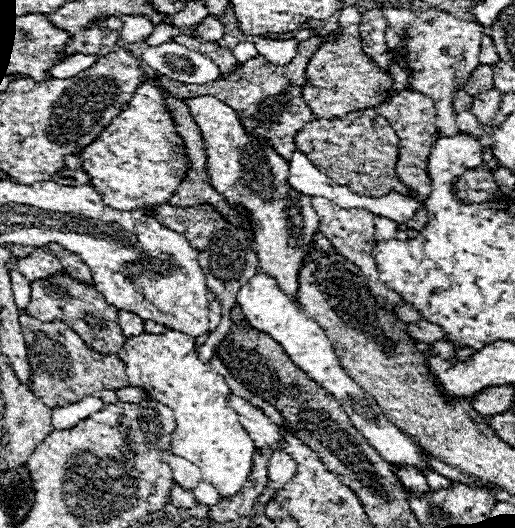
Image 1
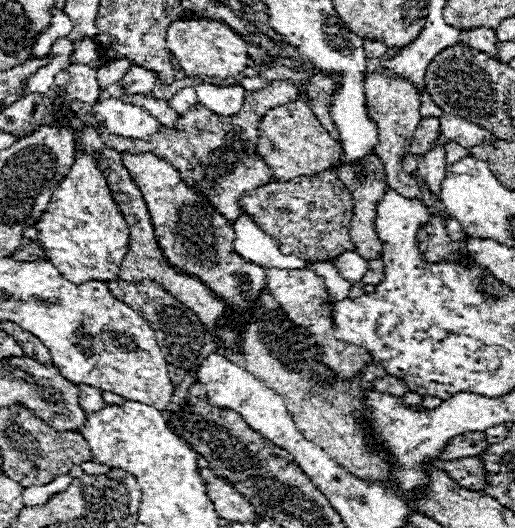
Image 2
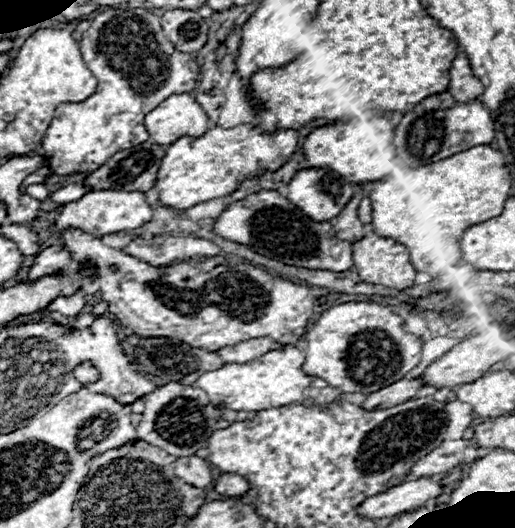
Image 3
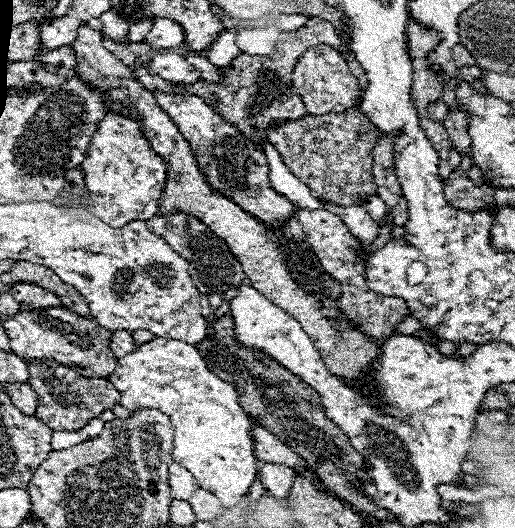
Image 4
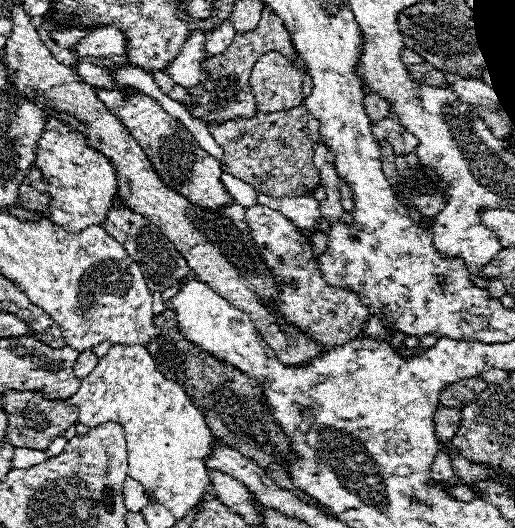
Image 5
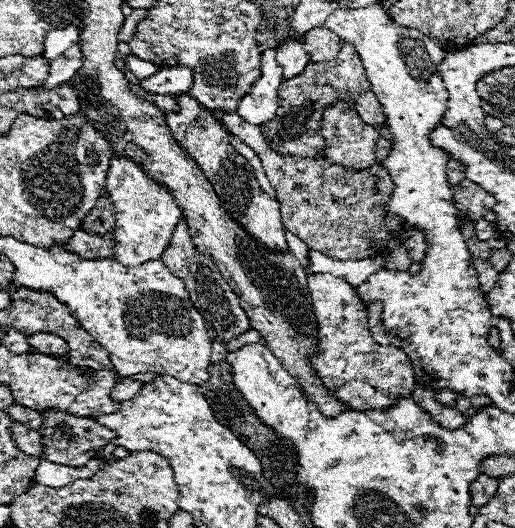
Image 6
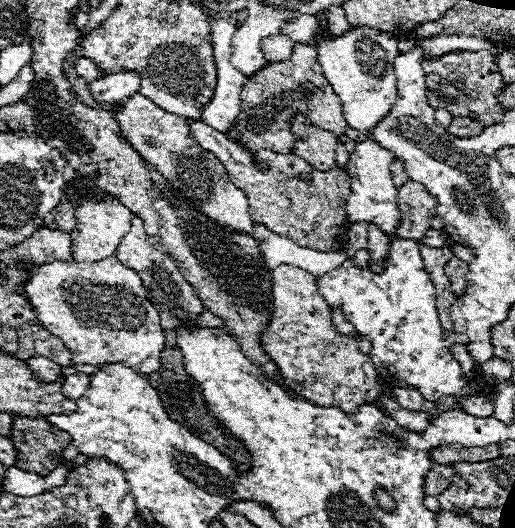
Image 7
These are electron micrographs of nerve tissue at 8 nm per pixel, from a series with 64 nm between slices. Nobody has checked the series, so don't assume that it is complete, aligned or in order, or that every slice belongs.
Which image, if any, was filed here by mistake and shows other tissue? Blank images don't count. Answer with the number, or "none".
3

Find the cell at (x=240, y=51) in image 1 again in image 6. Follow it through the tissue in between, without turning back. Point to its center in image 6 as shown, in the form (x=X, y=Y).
(x=261, y=104)

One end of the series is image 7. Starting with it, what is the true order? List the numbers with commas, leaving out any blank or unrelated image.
7, 6, 5, 4, 2, 1

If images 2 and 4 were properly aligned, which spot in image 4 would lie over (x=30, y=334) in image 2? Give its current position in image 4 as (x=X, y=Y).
(x=67, y=283)

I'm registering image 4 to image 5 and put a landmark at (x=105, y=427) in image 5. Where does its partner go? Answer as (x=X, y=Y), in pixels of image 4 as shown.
(x=148, y=414)

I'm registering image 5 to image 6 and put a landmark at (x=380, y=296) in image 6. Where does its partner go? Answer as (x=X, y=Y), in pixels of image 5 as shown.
(x=321, y=234)

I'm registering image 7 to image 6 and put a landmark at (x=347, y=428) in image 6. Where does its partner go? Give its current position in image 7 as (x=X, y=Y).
(x=313, y=420)

